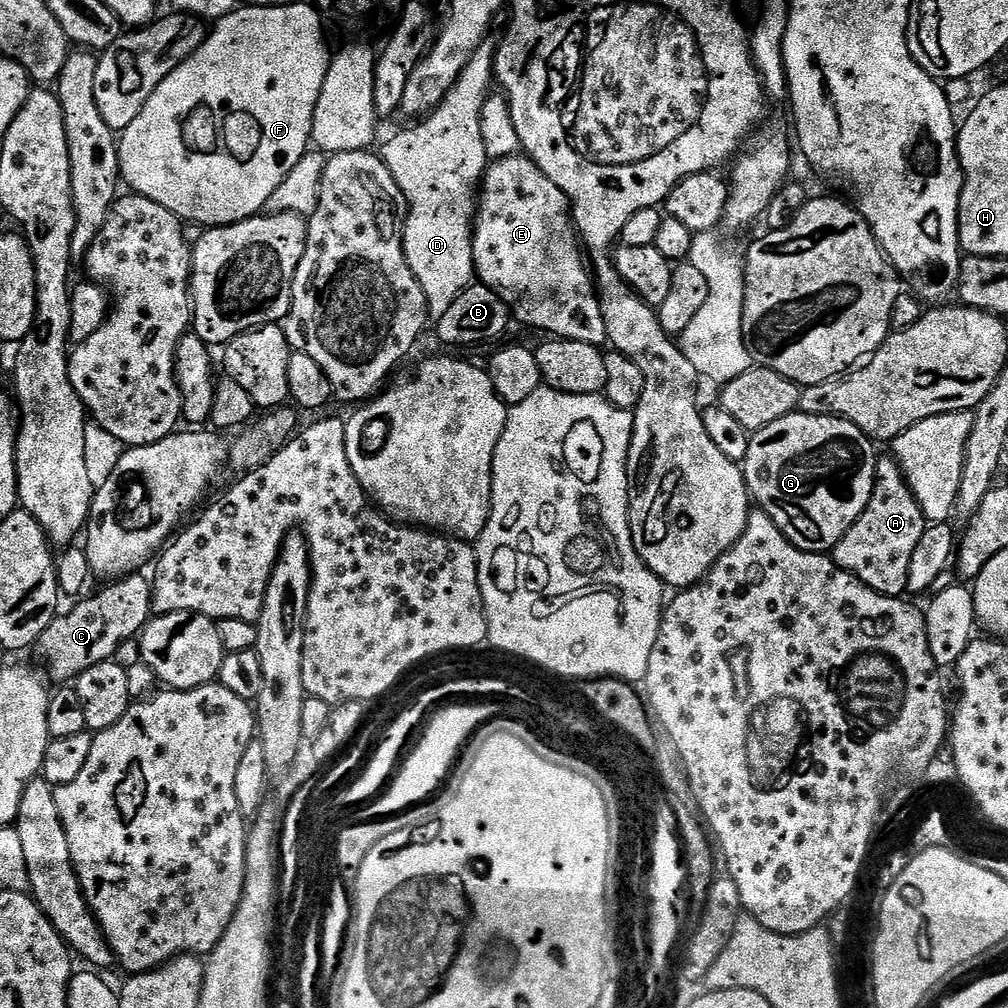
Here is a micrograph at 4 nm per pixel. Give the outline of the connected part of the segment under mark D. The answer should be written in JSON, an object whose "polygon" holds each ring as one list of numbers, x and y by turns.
{"polygon":[[495,43,480,44,442,103,423,117,417,128,390,137,382,151,383,162,404,195,406,262,426,294,432,314,450,310,450,302,474,283,472,230,478,189,490,163,482,142,482,106,490,95,488,87,494,84,496,50]]}

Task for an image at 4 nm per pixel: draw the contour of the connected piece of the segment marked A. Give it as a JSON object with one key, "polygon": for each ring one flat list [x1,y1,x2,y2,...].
{"polygon":[[881,455,876,461,874,494,870,494,866,510,854,526,846,530,830,555,837,566,845,568,874,591,900,598,908,592,910,557,914,555,914,546,918,546,918,538,922,538,925,527,924,512,910,490,900,463,891,455]]}

